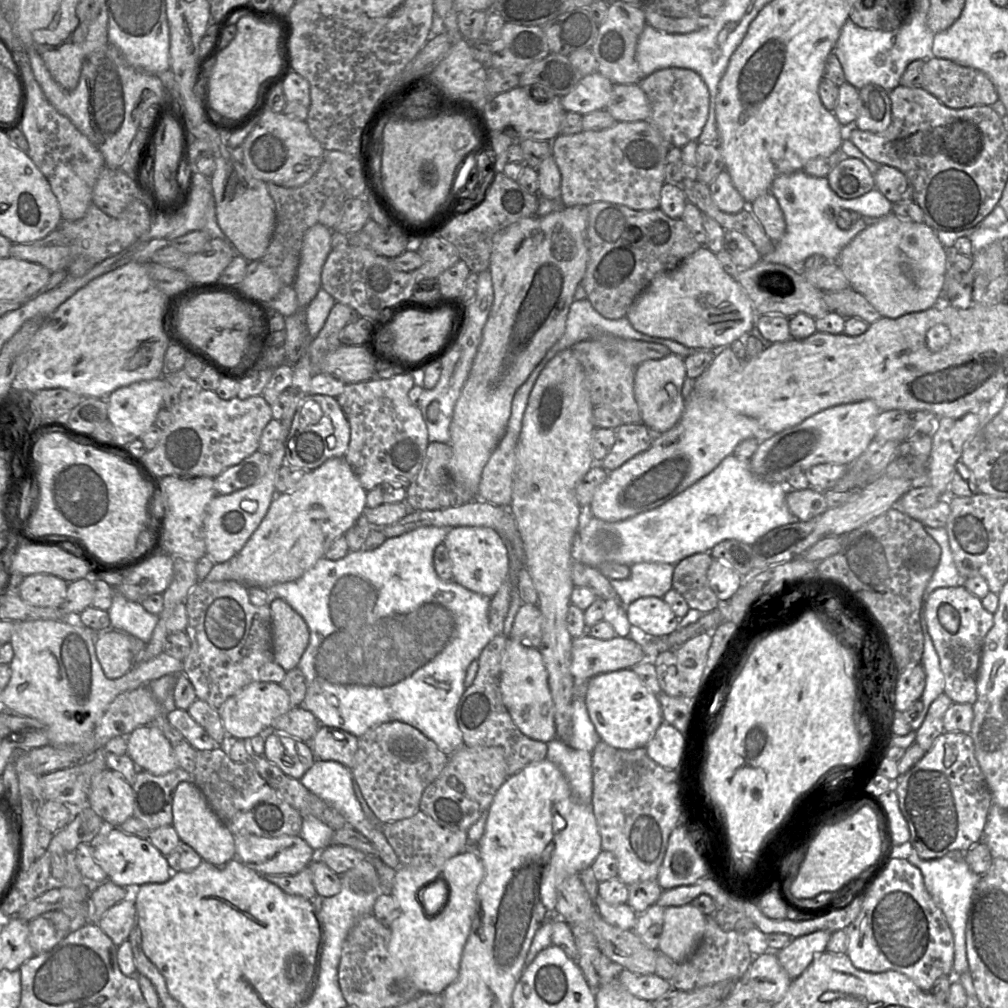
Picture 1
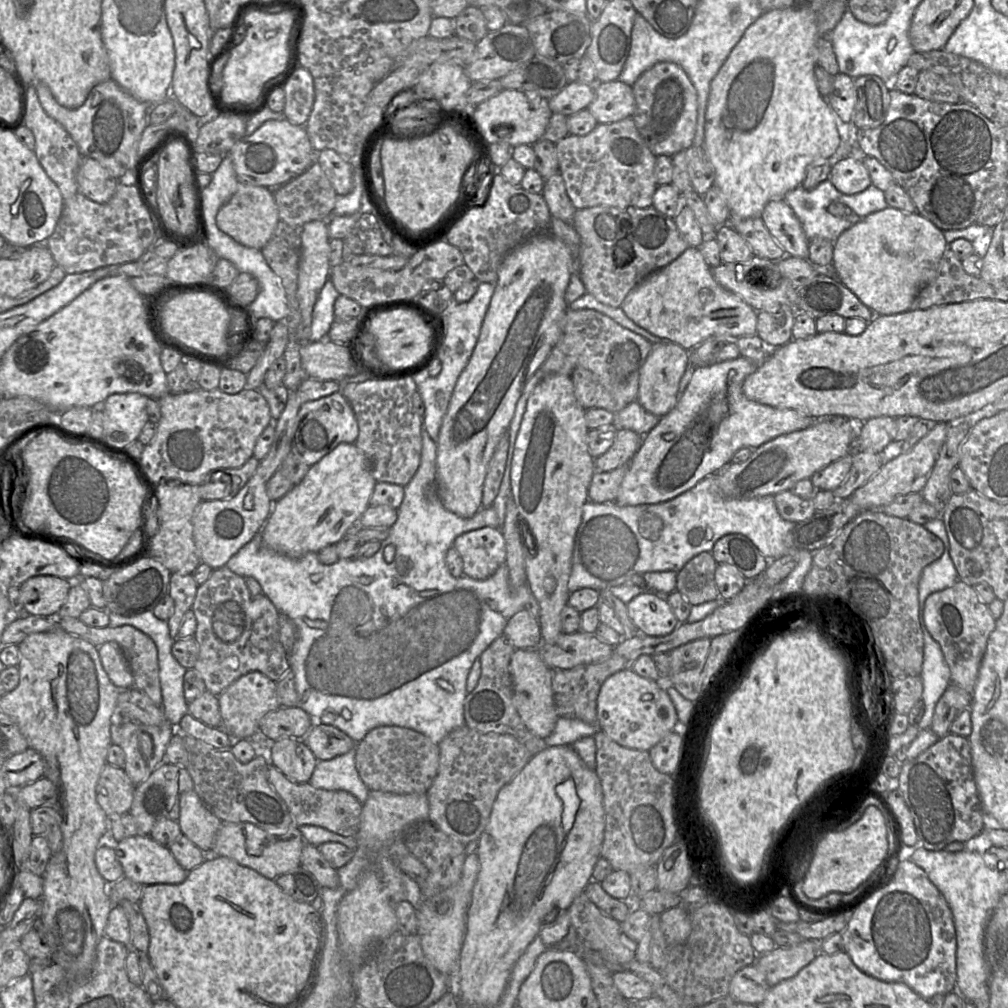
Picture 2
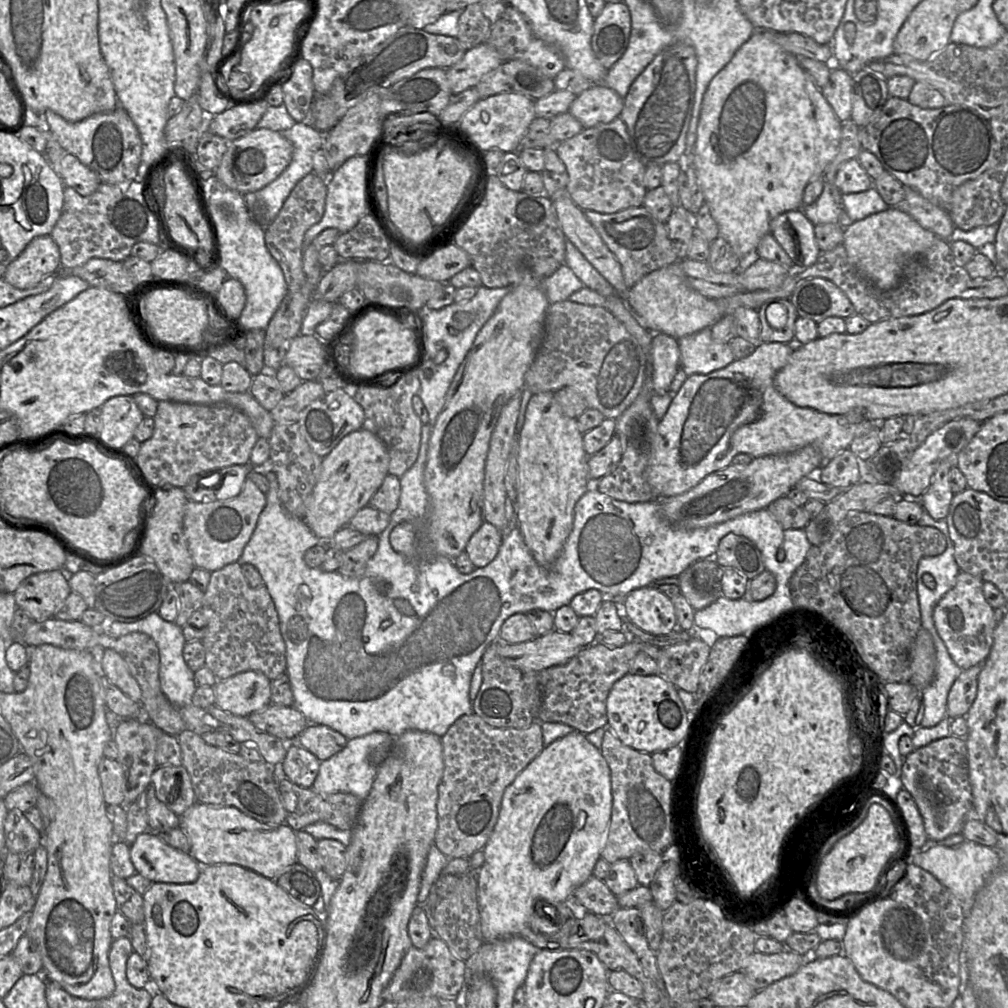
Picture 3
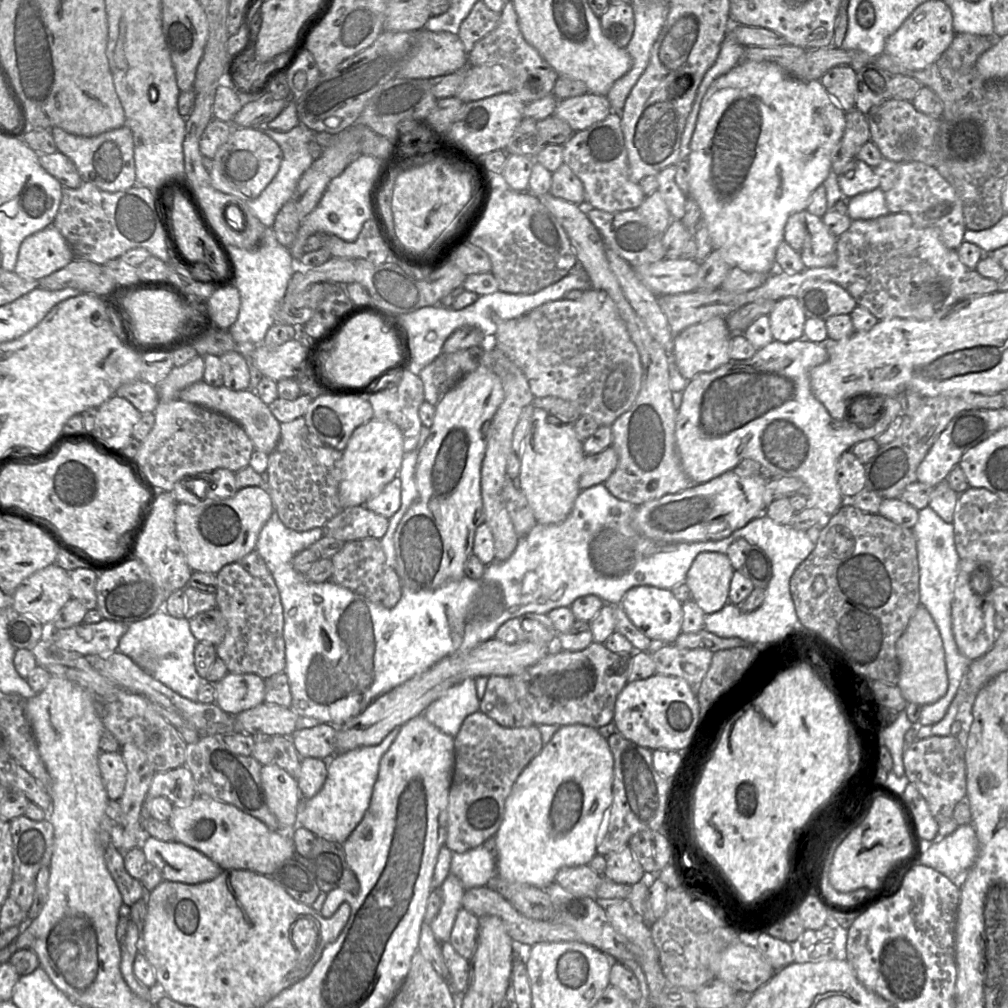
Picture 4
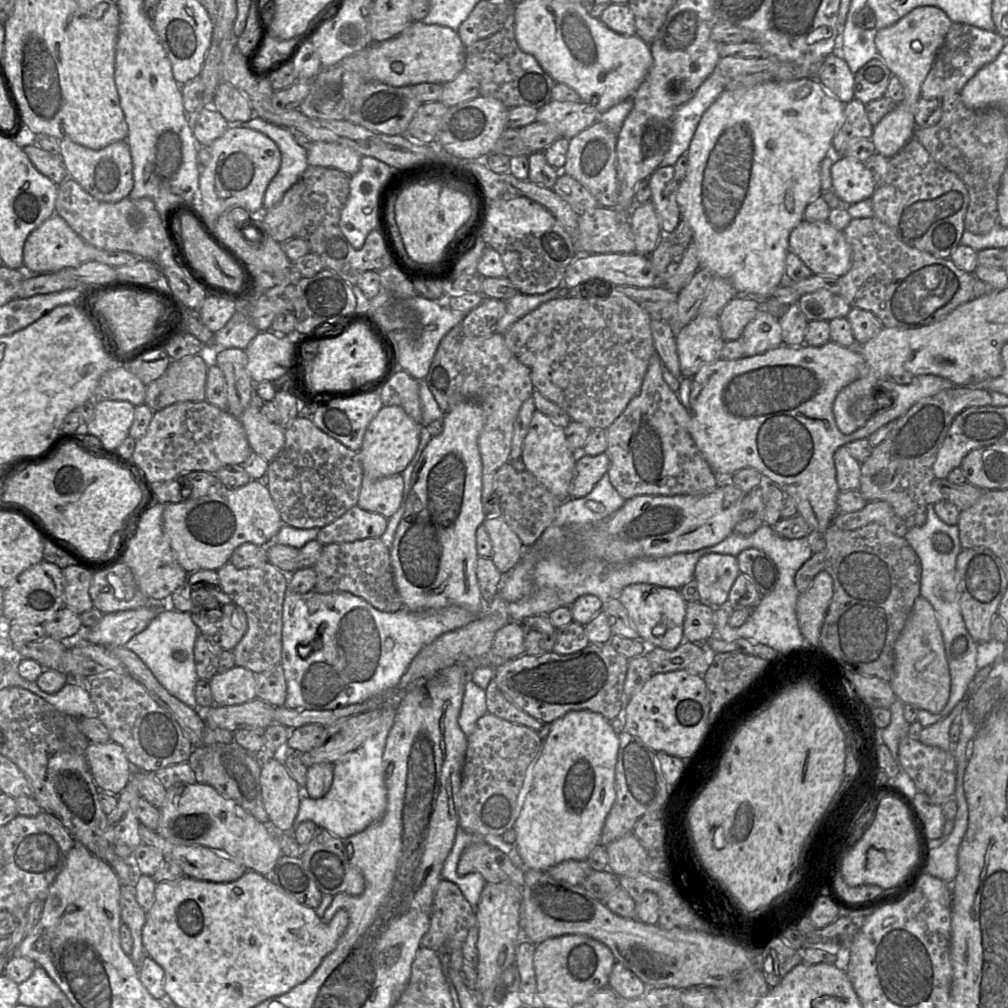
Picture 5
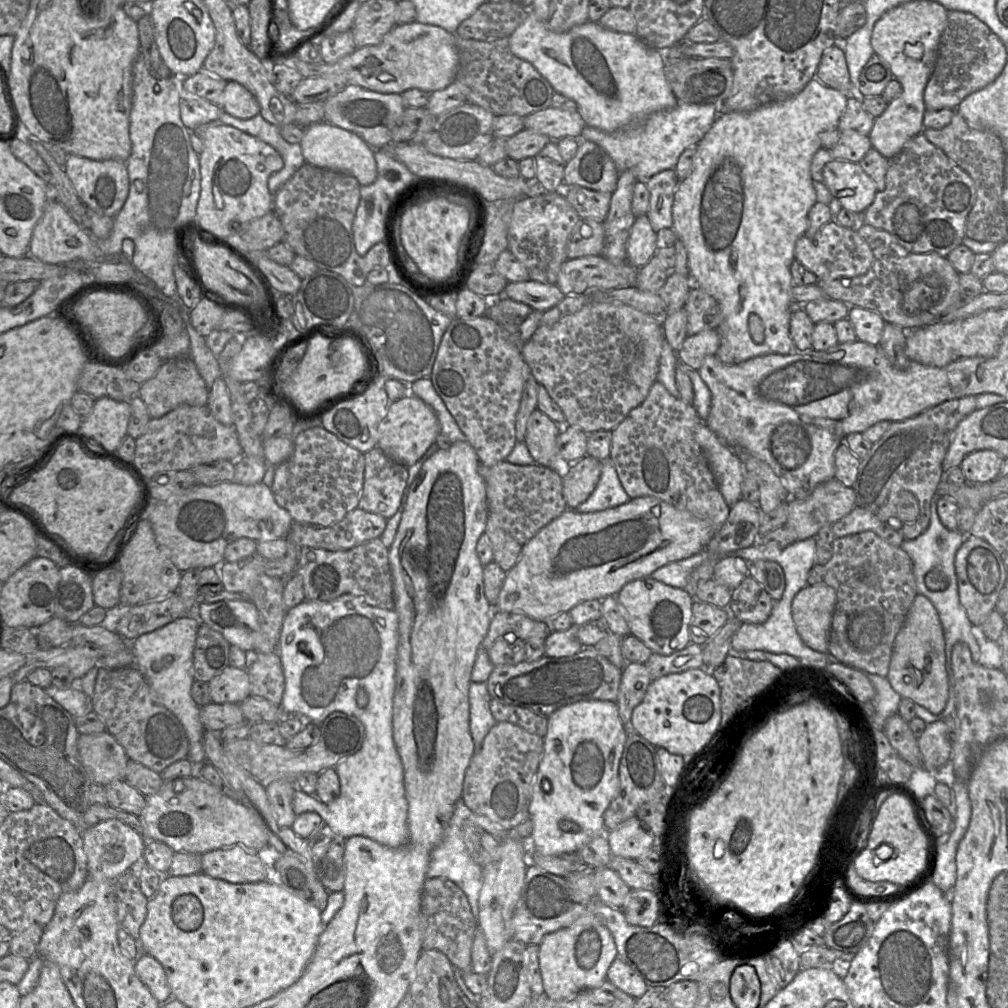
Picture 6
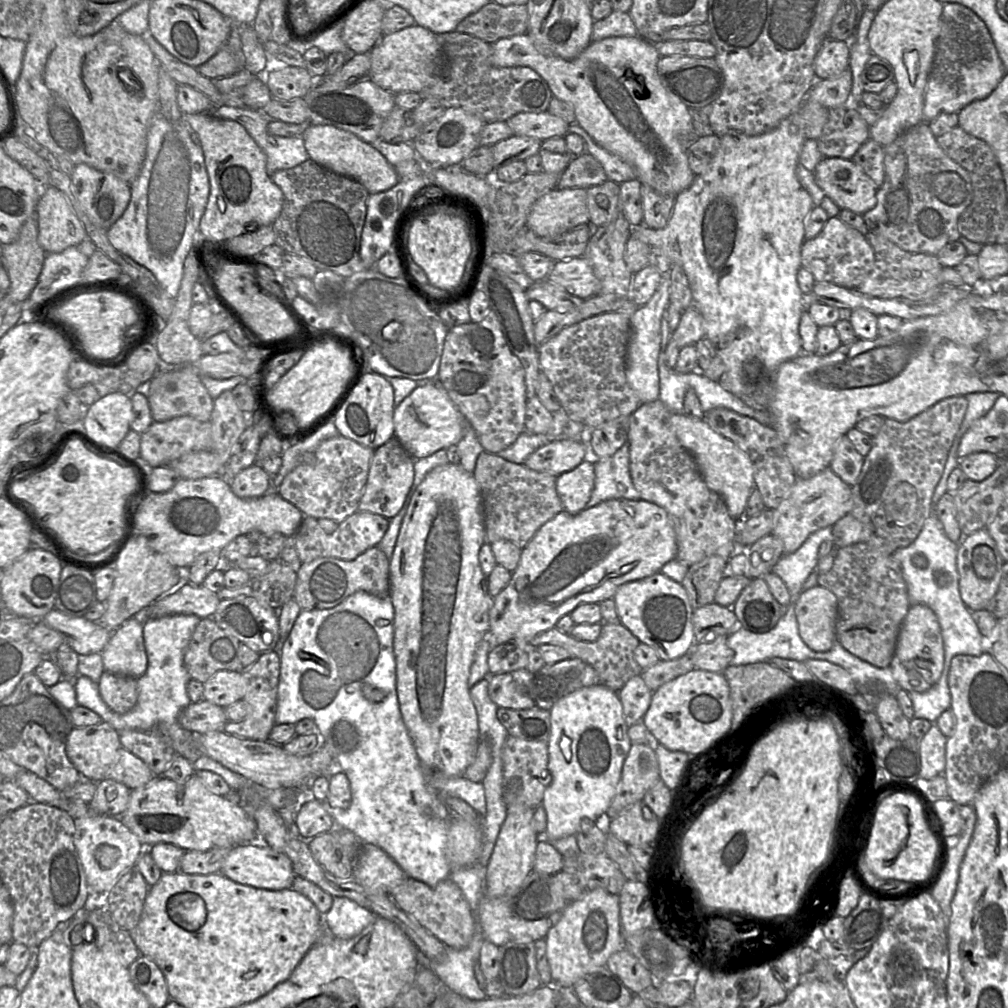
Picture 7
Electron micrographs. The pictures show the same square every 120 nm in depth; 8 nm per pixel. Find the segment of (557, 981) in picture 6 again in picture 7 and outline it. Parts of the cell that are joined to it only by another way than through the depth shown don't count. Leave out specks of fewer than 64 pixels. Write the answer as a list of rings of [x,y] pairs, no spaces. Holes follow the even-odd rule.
[[[603,888],[586,890],[580,898],[568,903],[544,940],[553,986],[572,987],[586,974],[605,966],[608,958],[623,947],[618,895]]]

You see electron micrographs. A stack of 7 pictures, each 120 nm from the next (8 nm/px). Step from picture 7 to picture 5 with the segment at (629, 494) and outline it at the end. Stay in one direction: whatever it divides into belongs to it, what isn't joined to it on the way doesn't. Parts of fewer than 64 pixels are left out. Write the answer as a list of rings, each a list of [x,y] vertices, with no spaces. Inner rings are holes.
[[[606,473],[586,496],[562,502],[552,525],[566,529],[572,525],[598,522],[612,515],[625,502]]]

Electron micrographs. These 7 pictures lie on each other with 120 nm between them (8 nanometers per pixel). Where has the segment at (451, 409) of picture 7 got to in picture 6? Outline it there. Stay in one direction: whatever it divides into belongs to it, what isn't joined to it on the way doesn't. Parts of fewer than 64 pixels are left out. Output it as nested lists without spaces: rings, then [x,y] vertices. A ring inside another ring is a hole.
[[[407,393],[390,403],[386,416],[378,426],[377,447],[391,460],[410,467],[436,442],[439,434],[440,425],[433,409],[420,398]]]

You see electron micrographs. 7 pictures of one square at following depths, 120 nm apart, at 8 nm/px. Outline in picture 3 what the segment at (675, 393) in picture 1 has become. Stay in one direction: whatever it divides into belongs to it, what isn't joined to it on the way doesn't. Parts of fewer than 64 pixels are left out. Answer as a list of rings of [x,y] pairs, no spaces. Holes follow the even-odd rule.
[[[653,333],[649,365],[654,393],[670,392],[670,385],[680,369],[678,339],[664,333]]]

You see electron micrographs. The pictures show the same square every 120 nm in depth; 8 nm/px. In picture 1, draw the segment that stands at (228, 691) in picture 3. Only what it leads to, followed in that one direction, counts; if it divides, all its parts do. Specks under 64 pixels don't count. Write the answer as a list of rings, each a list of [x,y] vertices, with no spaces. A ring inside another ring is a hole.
[[[252,682],[227,698],[218,708],[227,743],[231,740],[249,741],[251,738],[268,731],[273,721],[292,708],[288,692],[275,682]]]

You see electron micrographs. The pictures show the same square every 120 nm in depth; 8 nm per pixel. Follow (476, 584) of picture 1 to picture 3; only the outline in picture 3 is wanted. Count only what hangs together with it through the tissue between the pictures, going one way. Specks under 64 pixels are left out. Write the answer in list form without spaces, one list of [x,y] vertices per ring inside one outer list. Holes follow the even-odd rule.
[[[484,521],[469,539],[465,552],[476,568],[483,568],[495,559],[502,541],[503,533]]]

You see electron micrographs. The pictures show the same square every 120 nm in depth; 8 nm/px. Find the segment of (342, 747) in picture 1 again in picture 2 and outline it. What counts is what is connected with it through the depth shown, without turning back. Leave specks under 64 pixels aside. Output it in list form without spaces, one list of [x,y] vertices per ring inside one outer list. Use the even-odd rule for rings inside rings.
[[[315,721],[315,725],[304,737],[318,761],[330,760],[347,753],[356,743],[343,731],[332,725]]]

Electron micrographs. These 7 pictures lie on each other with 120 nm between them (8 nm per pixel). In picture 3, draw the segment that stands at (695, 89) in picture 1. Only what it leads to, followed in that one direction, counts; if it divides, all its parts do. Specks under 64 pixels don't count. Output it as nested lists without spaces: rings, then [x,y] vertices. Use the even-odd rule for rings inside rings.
[[[677,42],[662,49],[631,84],[620,118],[626,125],[632,149],[647,167],[682,162],[696,89],[697,56],[694,48]]]

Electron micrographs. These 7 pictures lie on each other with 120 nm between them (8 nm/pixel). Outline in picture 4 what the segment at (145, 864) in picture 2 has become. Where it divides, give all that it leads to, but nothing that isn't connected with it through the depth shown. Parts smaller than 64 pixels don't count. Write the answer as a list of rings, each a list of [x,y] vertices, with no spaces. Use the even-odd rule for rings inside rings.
[[[146,834],[139,847],[167,881],[195,885],[213,880],[223,871],[209,857],[181,842],[163,842]]]

